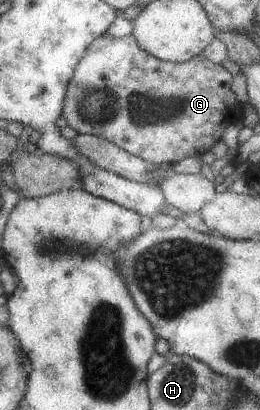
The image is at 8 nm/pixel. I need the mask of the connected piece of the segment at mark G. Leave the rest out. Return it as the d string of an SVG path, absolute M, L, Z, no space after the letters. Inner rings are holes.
M103 34L87 45L87 49L83 51L83 57L81 57L77 65L75 65L71 78L67 83L67 88L65 89L61 115L65 117L67 126L76 133L93 135L93 137L99 137L99 139L102 138L126 153L141 157L141 159L147 161L147 163L172 165L184 158L189 158L191 156L199 157L203 153L209 151L209 149L220 140L225 127L237 123L237 121L242 119L243 107L229 89L231 79L232 75L229 71L223 69L221 65L210 63L201 55L197 55L181 63L165 62L152 57L149 53L145 53L145 51L135 43L135 39L133 39L131 35L115 38L111 35Z

